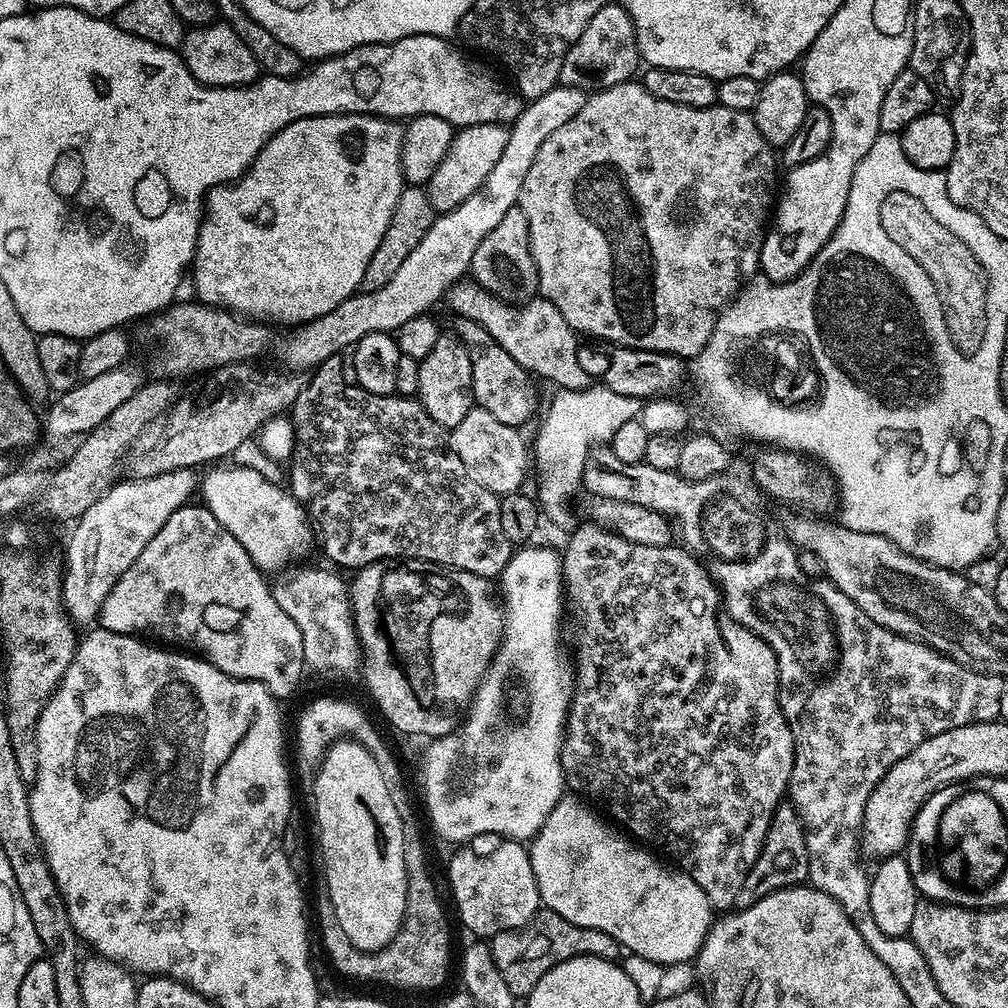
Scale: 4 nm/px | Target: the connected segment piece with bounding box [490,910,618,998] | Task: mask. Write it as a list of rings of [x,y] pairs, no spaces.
[[[541,910],[523,927],[497,932],[491,937],[490,947],[494,962],[502,978],[506,978],[506,986],[513,997],[527,998],[542,974],[549,972],[559,960],[569,960],[572,956],[608,956],[612,951],[617,951],[618,945],[613,936],[566,922],[566,918],[557,912]]]

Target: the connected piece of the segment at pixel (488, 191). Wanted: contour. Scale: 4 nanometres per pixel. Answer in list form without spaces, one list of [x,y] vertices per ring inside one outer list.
[[[565,84],[551,88],[542,98],[529,100],[521,107],[516,119],[511,121],[508,133],[510,139],[498,157],[494,170],[486,174],[486,182],[466,202],[454,206],[454,210],[439,213],[436,221],[426,230],[426,238],[414,246],[414,250],[406,257],[406,262],[382,286],[382,290],[373,292],[357,291],[356,295],[346,298],[330,314],[319,316],[317,320],[307,321],[295,329],[296,332],[284,344],[283,363],[292,370],[310,370],[323,363],[324,360],[351,349],[366,334],[374,332],[395,333],[410,318],[423,316],[436,303],[443,301],[448,289],[453,288],[471,269],[472,259],[482,246],[482,238],[502,222],[506,210],[517,207],[522,190],[522,182],[526,182],[526,173],[534,163],[534,154],[565,122],[570,122],[582,110],[586,99],[585,89],[571,88]]]

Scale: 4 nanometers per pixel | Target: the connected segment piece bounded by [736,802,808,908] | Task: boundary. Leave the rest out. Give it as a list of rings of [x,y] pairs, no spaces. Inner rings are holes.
[[[782,802],[777,808],[775,814],[772,815],[772,821],[768,827],[768,833],[764,839],[764,844],[760,847],[760,859],[746,874],[746,878],[742,882],[742,886],[736,895],[736,904],[740,908],[749,908],[754,902],[758,902],[762,898],[766,898],[772,892],[778,891],[780,888],[799,885],[801,882],[807,881],[808,878],[808,847],[804,841],[804,824],[800,821],[800,814],[796,811],[791,803]]]

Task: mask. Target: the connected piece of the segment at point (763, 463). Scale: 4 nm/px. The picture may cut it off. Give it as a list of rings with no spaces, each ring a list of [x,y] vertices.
[[[775,446],[761,447],[761,452],[752,460],[752,476],[755,487],[767,497],[773,496],[784,504],[793,504],[793,509],[817,518],[828,518],[837,511],[840,504],[840,489],[835,476],[823,463],[799,452]]]

